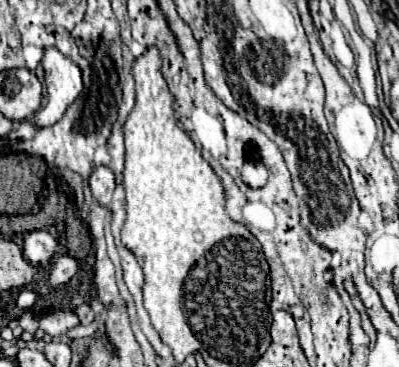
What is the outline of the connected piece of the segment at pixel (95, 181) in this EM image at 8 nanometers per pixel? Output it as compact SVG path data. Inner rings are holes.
M99 166L97 170L91 172L89 176L89 188L93 192L93 198L103 204L109 206L111 204L111 196L115 190L115 176L111 172L111 168L107 166Z

